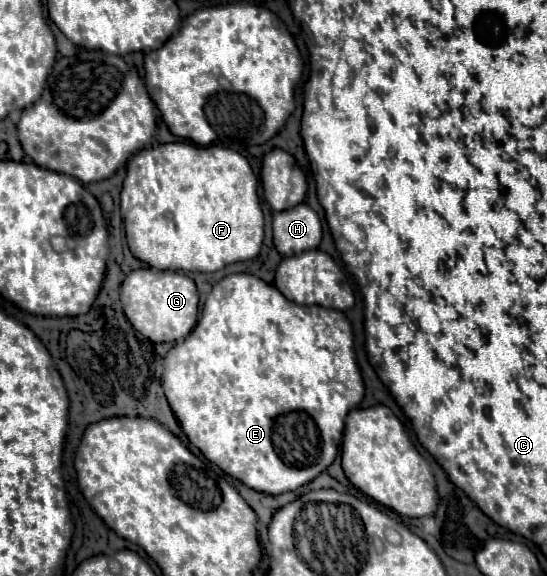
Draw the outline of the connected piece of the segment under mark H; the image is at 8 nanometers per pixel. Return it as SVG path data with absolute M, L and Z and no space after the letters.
M300 203L294 209L274 213L272 229L274 245L284 257L316 249L322 239L320 219L306 203Z

